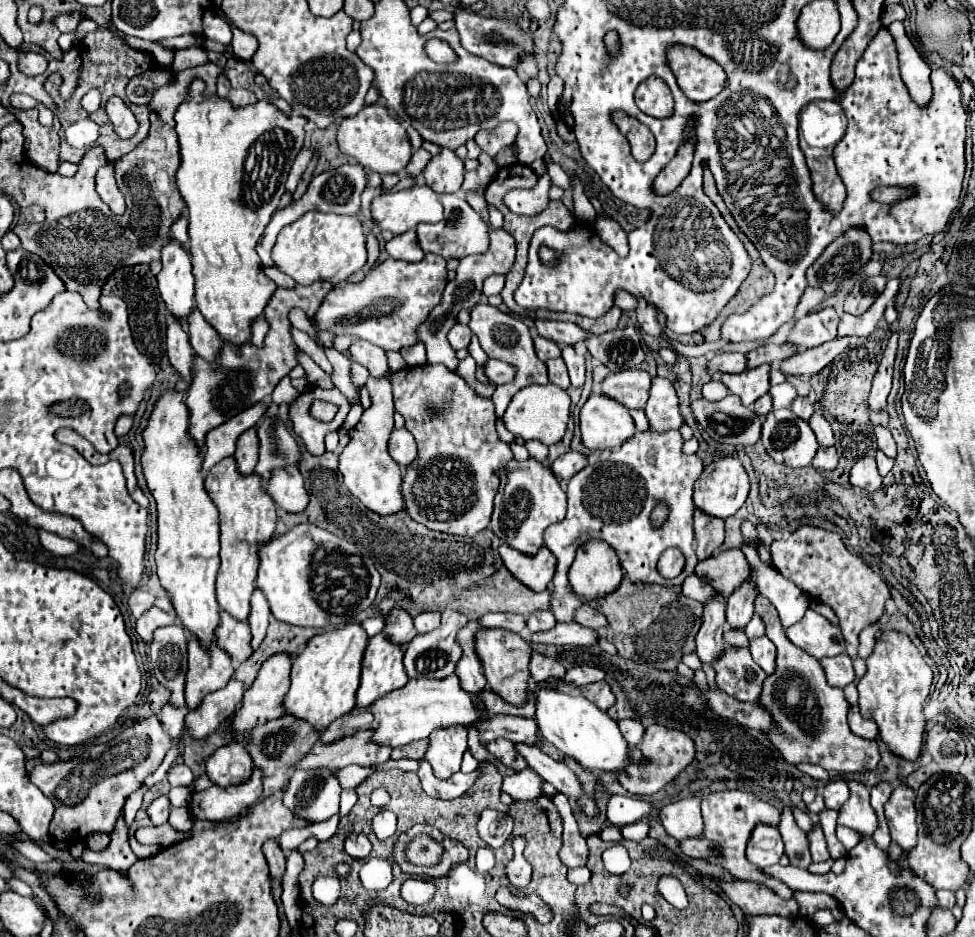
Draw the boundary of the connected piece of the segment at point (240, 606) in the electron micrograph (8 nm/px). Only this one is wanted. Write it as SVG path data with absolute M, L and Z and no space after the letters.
M225 458L213 466L205 478L205 490L219 510L219 534L221 534L221 568L217 576L217 602L233 618L247 622L249 598L255 590L255 578L259 568L259 546L269 542L275 532L277 508L269 494L261 490L261 478L257 474L237 474L233 458Z

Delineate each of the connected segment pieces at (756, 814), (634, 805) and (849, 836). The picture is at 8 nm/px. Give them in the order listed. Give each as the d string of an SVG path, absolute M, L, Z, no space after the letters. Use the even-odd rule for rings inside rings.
M731 788L731 790L713 792L713 794L703 796L701 812L703 812L703 834L699 838L685 838L685 840L679 842L683 856L707 860L709 864L727 870L733 878L761 882L767 888L771 888L777 896L781 896L783 900L793 898L795 890L791 890L785 882L781 882L777 878L771 878L769 874L763 874L763 870L759 866L751 864L745 856L745 848L747 848L747 842L749 842L751 832L753 832L755 826L767 824L767 826L779 828L779 822L781 822L781 810L779 808L775 808L773 804L757 798L751 792ZM713 850L717 850L717 852L713 852Z
M611 796L607 820L615 826L625 826L641 820L645 814L649 814L649 804L643 800L635 800L631 796Z
M837 826L837 838L839 838L839 842L847 848L847 850L851 850L851 848L855 848L859 842L861 842L861 834L859 832L855 832L855 830L851 830L851 828L843 828L843 826Z

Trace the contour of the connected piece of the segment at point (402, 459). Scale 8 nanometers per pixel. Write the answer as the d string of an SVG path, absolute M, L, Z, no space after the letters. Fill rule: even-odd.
M407 428L393 430L389 438L389 456L401 466L407 468L417 458L417 444L413 434Z

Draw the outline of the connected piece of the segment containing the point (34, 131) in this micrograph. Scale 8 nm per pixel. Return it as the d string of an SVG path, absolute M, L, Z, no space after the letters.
M37 108L25 110L25 116L17 116L17 122L23 124L23 136L25 136L25 156L31 164L35 164L41 170L57 172L61 160L59 160L59 132L60 121L54 116L53 126L45 127L37 120Z

